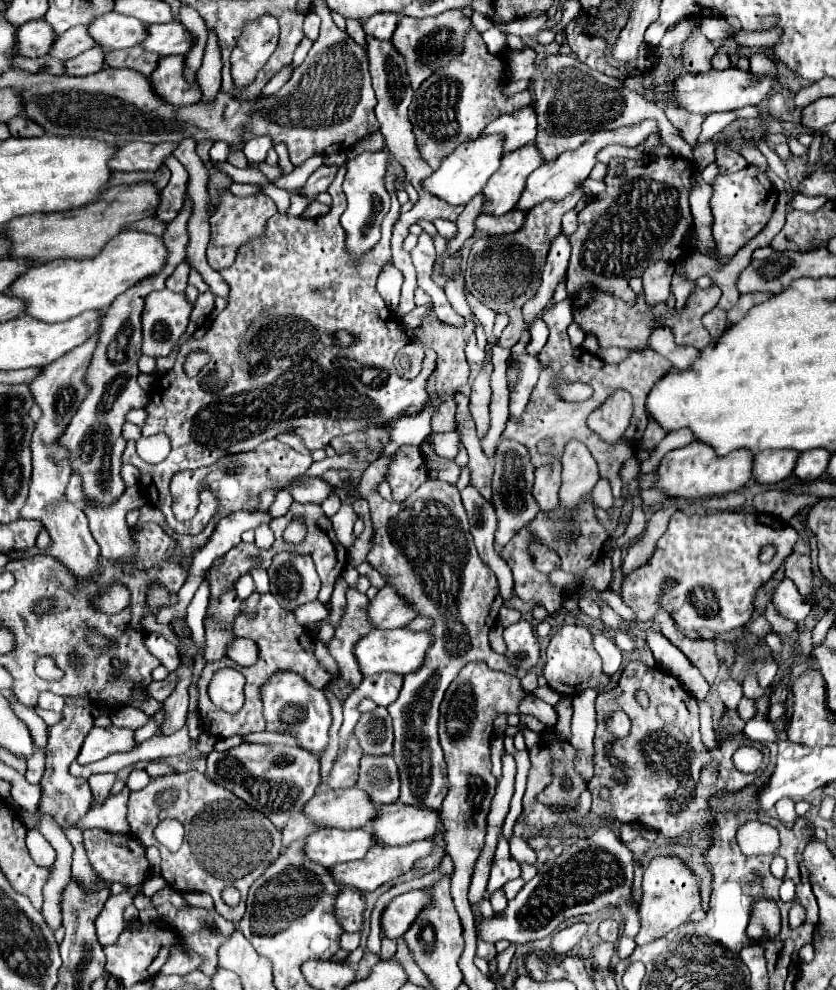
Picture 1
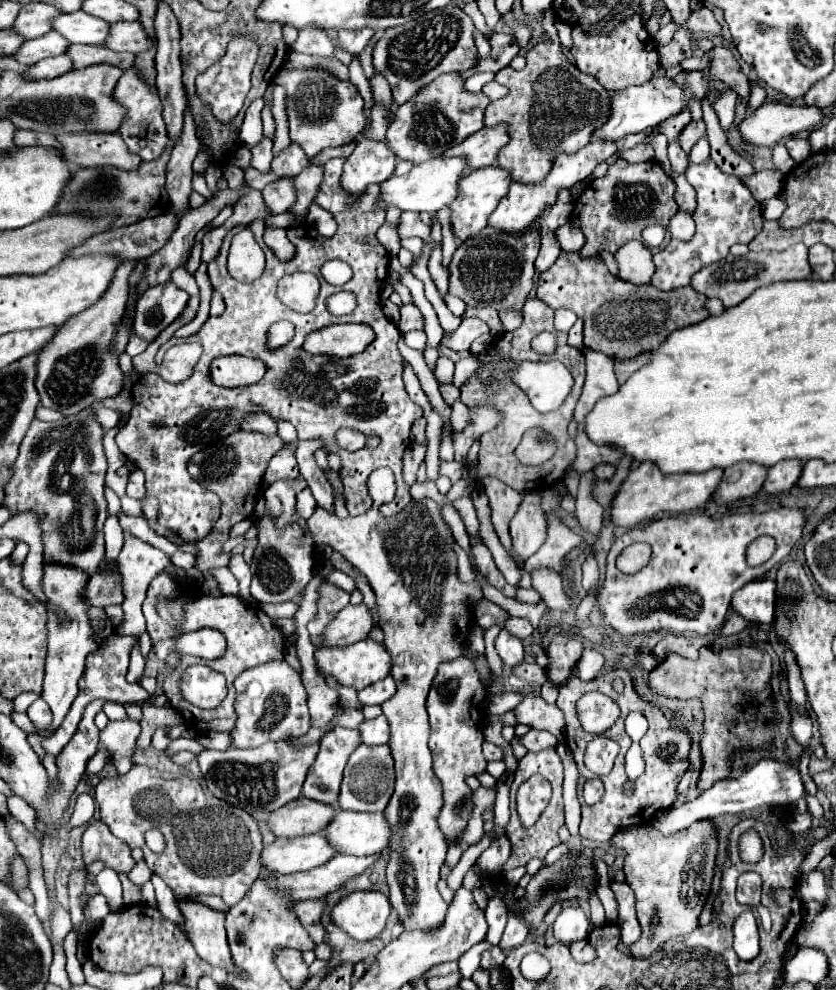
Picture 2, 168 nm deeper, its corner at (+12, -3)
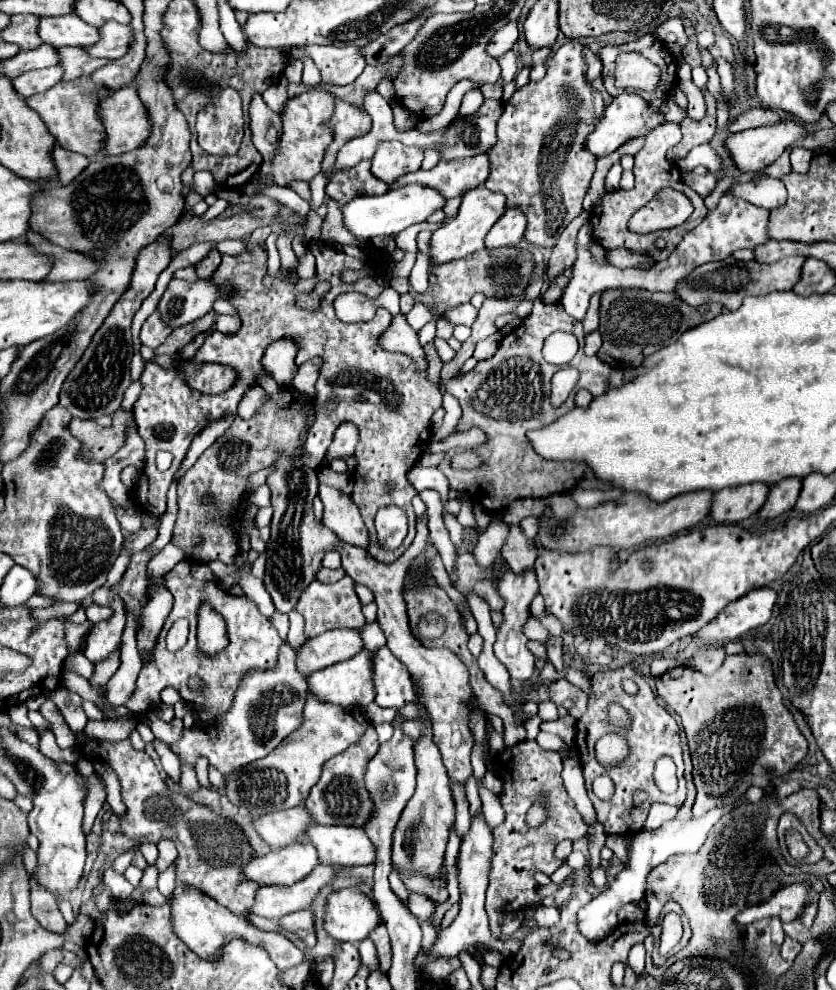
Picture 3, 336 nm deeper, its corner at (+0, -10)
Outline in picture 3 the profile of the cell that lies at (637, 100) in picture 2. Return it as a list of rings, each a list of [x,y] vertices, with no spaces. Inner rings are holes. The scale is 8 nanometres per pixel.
[[[624,92],[620,96],[616,96],[604,110],[602,120],[598,122],[598,128],[588,136],[588,150],[594,156],[606,156],[612,154],[614,150],[618,150],[622,144],[626,144],[632,138],[638,136],[646,136],[646,132],[654,130],[656,126],[664,124],[664,114],[656,108],[652,108],[640,94],[634,92]]]

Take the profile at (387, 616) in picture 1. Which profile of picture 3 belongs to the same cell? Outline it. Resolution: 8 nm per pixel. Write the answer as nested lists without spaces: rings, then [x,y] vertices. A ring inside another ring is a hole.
[[[342,628],[310,638],[298,650],[298,670],[308,676],[330,664],[354,658],[364,648],[360,632],[360,628]]]

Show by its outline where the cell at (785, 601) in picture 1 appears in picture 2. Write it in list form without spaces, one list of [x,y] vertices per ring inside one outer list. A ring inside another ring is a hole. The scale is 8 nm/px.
[[[758,579],[742,589],[738,589],[732,597],[730,607],[752,623],[772,623],[774,621],[774,599],[776,585],[772,579]]]

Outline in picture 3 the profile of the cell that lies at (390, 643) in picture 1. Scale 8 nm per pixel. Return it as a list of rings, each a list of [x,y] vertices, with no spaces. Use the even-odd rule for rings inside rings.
[[[362,650],[358,656],[332,664],[328,668],[322,668],[314,672],[308,678],[308,688],[312,688],[314,696],[318,700],[338,704],[338,706],[366,706],[374,700],[376,696],[376,686],[374,686],[374,654],[370,650]]]

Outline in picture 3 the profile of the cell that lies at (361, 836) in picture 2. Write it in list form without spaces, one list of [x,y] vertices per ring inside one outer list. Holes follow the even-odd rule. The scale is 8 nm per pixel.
[[[312,824],[304,840],[312,842],[318,848],[322,864],[360,866],[374,864],[376,860],[376,846],[366,836],[364,828]]]

